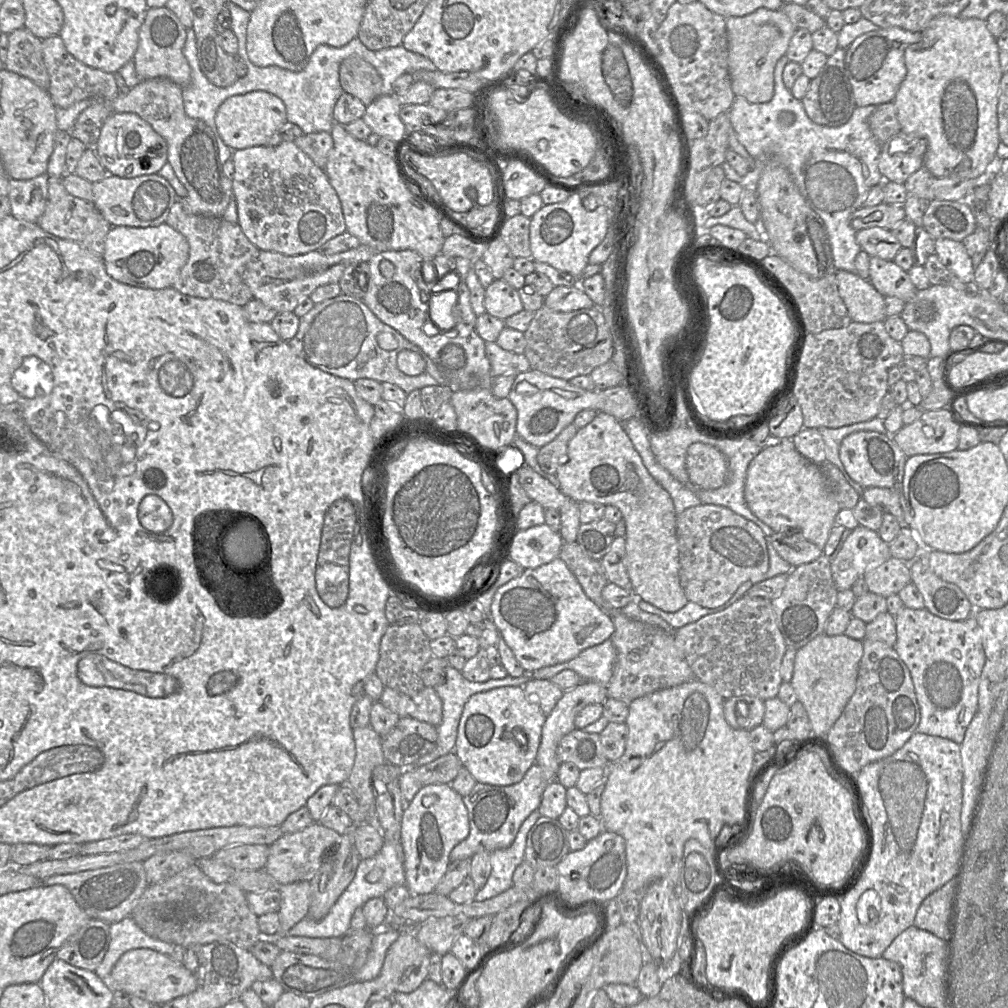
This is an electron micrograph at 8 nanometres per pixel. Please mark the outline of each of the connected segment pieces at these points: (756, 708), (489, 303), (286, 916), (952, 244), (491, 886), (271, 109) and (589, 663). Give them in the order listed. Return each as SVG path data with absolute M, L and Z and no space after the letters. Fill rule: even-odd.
M749 695L734 696L724 700L723 711L727 723L732 728L751 731L763 723L765 700ZM739 701L747 703L747 706L749 707L747 716L737 715L736 704Z
M494 279L485 288L484 307L488 314L503 321L524 309L518 290L503 279Z
M308 881L293 882L280 885L278 891L281 894L278 935L287 935L294 925L308 915L311 885Z
M937 238L934 250L941 263L963 283L973 283L974 266L961 241Z
M538 810L533 811L522 823L509 847L491 852L491 874L483 888L477 891L475 902L493 898L513 886L513 873L524 861L528 832L540 816Z
M253 91L229 97L219 106L215 117L219 136L233 151L266 146L268 140L286 122L286 107L283 101L265 91Z
M607 639L583 650L571 660L533 671L532 678L550 680L557 673L570 669L578 673L584 681L607 686L612 677L615 662L616 649L611 639Z

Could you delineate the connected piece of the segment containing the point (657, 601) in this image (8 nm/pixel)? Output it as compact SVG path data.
M597 412L596 417L583 428L578 429L569 441L567 453L555 473L560 491L576 502L612 505L622 513L626 524L625 565L636 598L641 598L666 612L683 608L688 599L680 584L676 516L670 494L651 476L639 453L626 434L621 422L615 417Z

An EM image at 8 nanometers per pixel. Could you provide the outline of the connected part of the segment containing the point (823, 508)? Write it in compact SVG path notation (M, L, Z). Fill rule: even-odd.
M782 438L780 444L765 447L750 462L746 473L744 497L752 513L775 532L801 533L805 539L822 550L835 524L835 516L841 510L819 465L801 455L795 449L792 438Z

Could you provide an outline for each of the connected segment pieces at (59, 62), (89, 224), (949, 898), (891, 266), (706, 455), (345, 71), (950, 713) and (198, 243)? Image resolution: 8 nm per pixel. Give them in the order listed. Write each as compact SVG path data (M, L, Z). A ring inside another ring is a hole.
M59 35L42 39L42 51L50 77L48 93L56 107L65 109L83 100L110 102L117 97L114 73L89 67L77 60L67 51Z
M49 177L48 200L38 225L47 233L58 238L78 243L90 252L102 257L105 251L105 239L112 225L104 218L92 202L69 194L62 179Z
M957 877L924 899L917 910L914 926L949 942L957 891Z
M874 256L869 263L869 281L882 296L895 296L906 303L918 291L908 273L894 261Z
M702 442L688 447L686 469L691 483L704 490L720 488L729 479L726 457L712 445Z
M350 56L339 67L344 92L358 98L366 107L381 95L382 77L376 68L359 56Z
M904 607L895 616L895 650L907 665L920 708L916 731L962 743L978 707L978 687L986 656L974 614L965 620L940 618L926 608Z
M179 199L171 207L165 223L180 232L189 244L188 260L181 269L179 277L172 285L172 288L184 295L202 299L222 300L241 307L253 298L250 288L243 280L243 273L247 265L257 258L260 249L249 241L238 223L228 222L223 217L189 213L184 209L182 201Z

